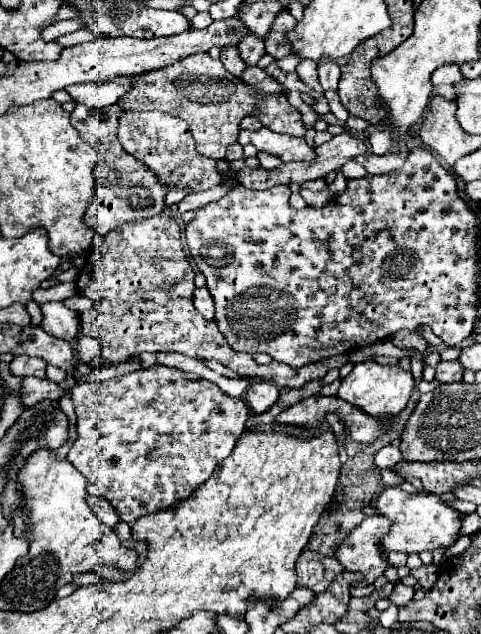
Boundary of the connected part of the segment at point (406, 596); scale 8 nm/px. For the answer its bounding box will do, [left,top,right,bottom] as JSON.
[389,584,415,606]

